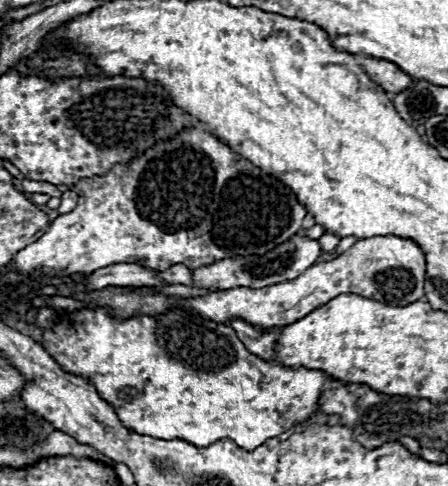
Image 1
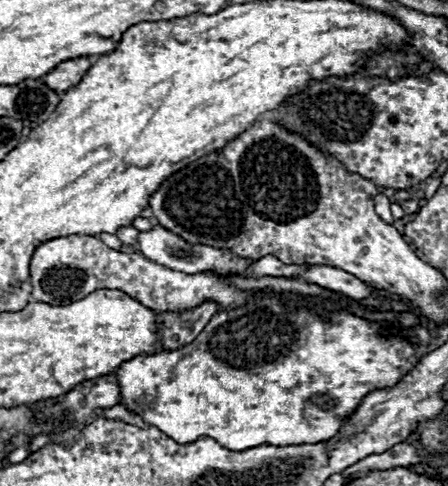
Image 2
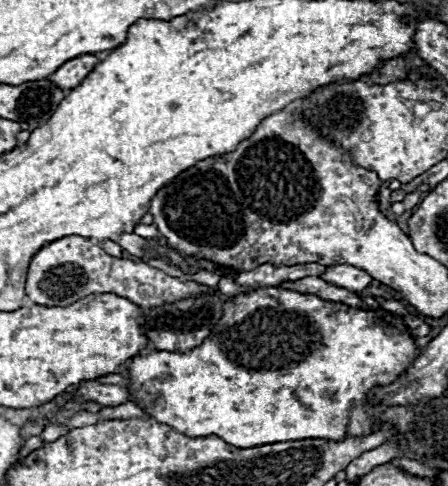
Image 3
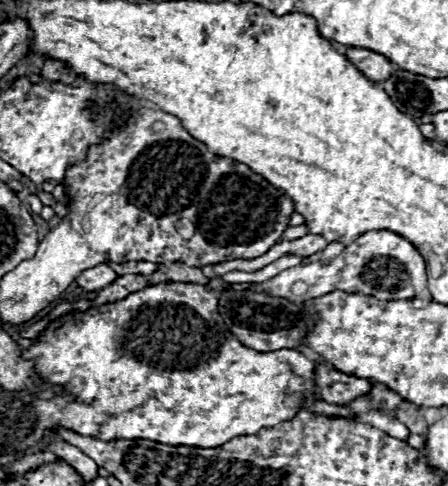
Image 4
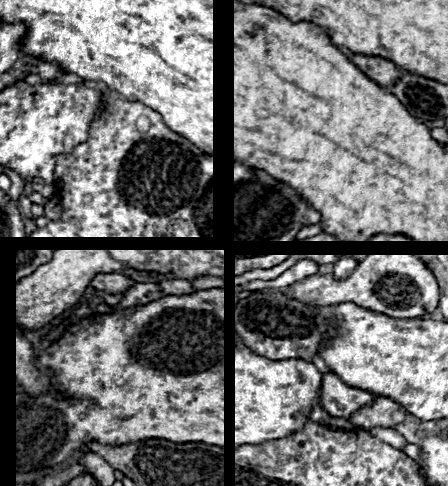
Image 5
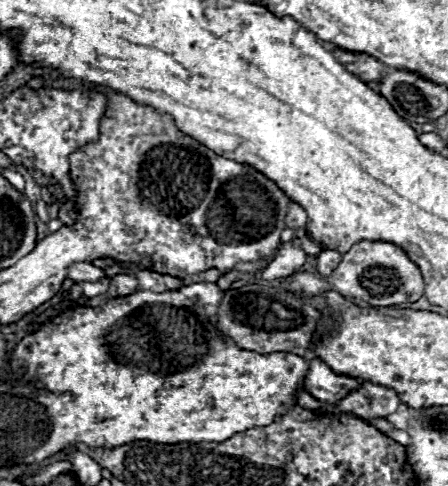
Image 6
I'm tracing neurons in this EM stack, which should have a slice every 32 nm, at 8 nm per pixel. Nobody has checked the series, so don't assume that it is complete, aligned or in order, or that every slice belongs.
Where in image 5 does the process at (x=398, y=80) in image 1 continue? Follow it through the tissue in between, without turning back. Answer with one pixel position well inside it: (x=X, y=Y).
(x=383, y=72)

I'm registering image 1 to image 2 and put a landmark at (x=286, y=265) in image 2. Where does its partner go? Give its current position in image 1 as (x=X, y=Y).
(x=162, y=272)

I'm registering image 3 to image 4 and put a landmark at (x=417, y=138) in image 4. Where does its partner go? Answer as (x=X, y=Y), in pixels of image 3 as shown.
(x=31, y=146)

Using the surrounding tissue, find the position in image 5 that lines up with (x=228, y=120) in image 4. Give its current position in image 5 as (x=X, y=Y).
(x=241, y=124)

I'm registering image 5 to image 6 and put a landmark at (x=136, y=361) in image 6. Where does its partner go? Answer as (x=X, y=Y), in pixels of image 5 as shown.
(x=151, y=364)

